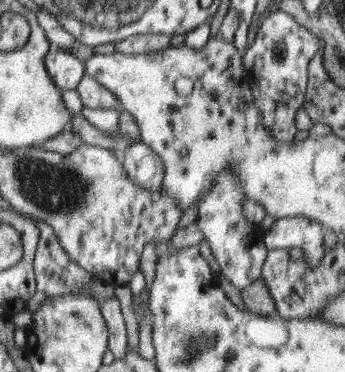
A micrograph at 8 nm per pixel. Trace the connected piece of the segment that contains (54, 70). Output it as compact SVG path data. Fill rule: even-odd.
M52 48L45 57L45 66L48 75L56 86L64 93L66 90L76 90L84 75L80 58L76 59L64 49Z

